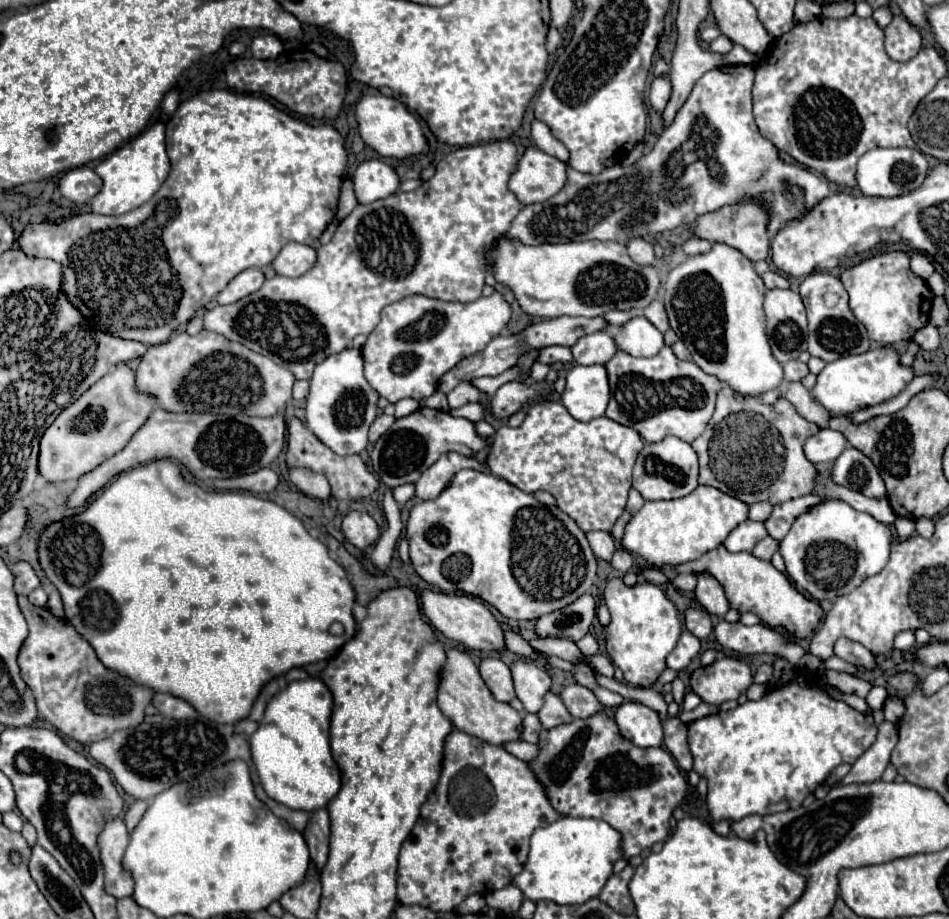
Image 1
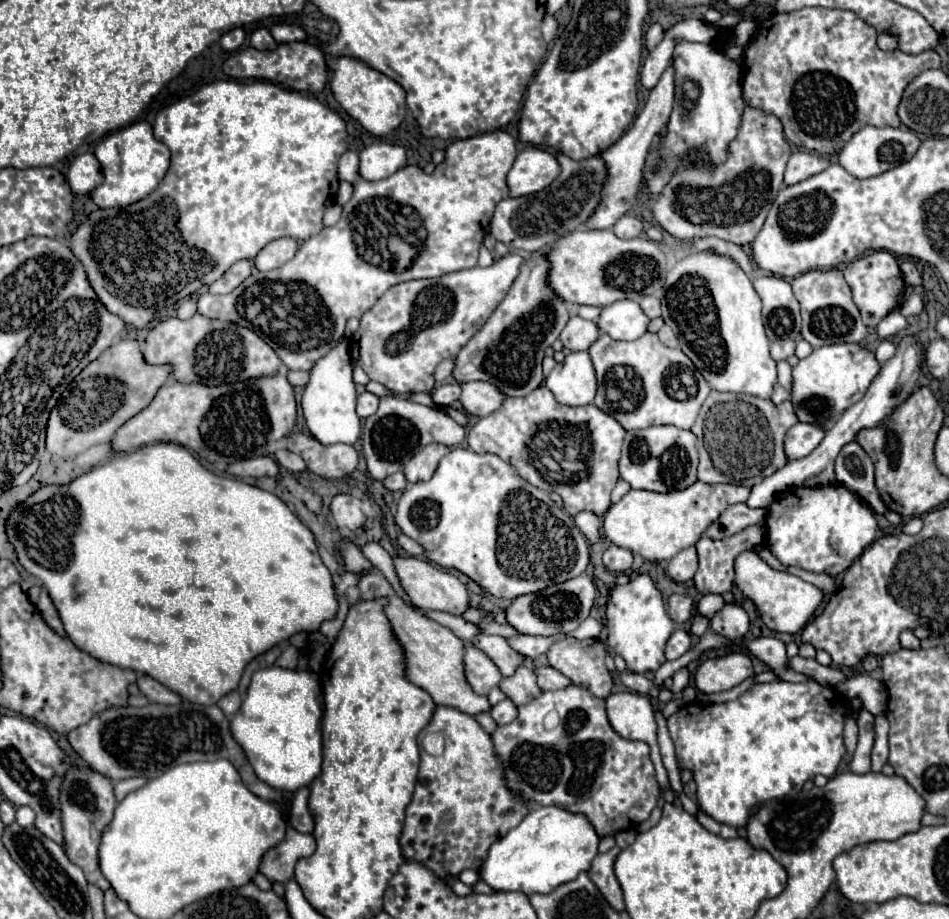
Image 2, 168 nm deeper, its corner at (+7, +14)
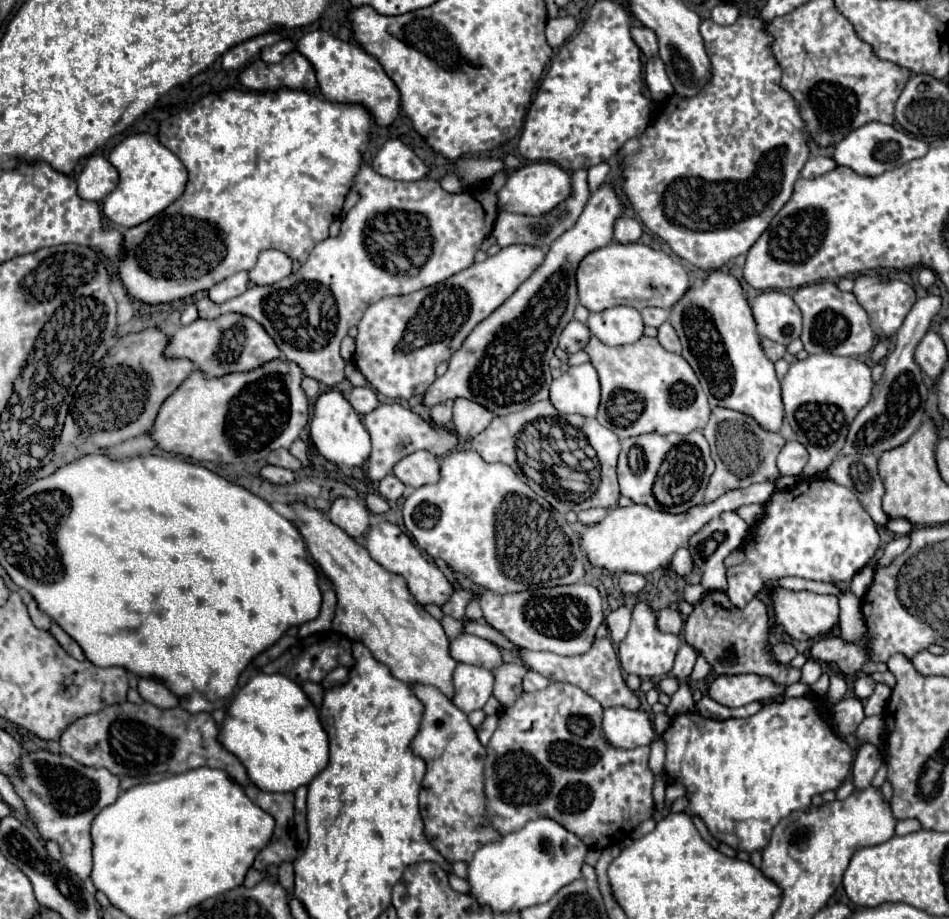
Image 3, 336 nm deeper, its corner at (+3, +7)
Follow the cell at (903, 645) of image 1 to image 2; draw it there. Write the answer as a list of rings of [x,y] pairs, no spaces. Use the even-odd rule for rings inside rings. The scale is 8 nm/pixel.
[[[904,630],[900,634],[900,644],[902,644],[902,648],[908,648],[908,650],[918,650],[920,648],[920,640],[912,634],[912,630]]]

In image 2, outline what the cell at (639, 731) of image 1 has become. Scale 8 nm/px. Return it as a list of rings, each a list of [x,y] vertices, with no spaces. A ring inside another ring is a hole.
[[[616,692],[606,698],[606,714],[616,734],[628,740],[642,740],[652,748],[652,762],[656,766],[656,778],[662,790],[658,806],[662,806],[664,804],[662,794],[670,790],[670,782],[656,744],[656,720],[650,700],[646,696],[632,692]]]

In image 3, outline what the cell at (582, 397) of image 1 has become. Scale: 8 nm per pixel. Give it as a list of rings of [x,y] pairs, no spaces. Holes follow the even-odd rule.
[[[592,363],[570,367],[550,385],[550,401],[560,413],[594,417],[600,403],[600,383]]]

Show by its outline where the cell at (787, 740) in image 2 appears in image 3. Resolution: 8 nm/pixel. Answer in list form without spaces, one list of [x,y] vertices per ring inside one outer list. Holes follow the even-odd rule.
[[[796,697],[764,703],[756,715],[746,719],[706,719],[698,713],[684,713],[672,719],[662,735],[666,741],[666,773],[672,781],[684,783],[690,805],[688,815],[698,815],[714,839],[724,841],[738,851],[762,851],[770,833],[782,817],[796,809],[806,809],[812,795],[828,789],[836,791],[852,769],[852,749],[834,731],[820,703],[812,697]]]

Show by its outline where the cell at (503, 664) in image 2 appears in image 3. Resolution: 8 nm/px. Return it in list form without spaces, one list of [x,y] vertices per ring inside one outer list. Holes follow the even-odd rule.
[[[462,635],[454,639],[450,643],[450,653],[460,663],[470,663],[490,671],[494,671],[496,667],[500,667],[500,663],[504,663],[500,647],[476,635]]]

